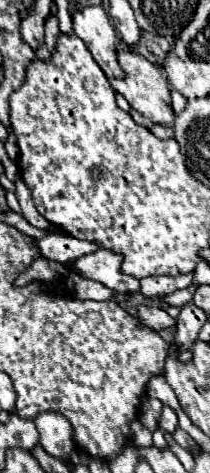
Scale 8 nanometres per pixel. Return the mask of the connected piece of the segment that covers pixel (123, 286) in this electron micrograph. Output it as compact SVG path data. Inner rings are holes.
M98 249L74 261L74 269L82 277L100 281L114 291L120 291L120 293L140 291L140 281L136 281L136 277L128 277L128 273L120 269L122 261L124 257L120 257L120 253L114 253L110 249Z

